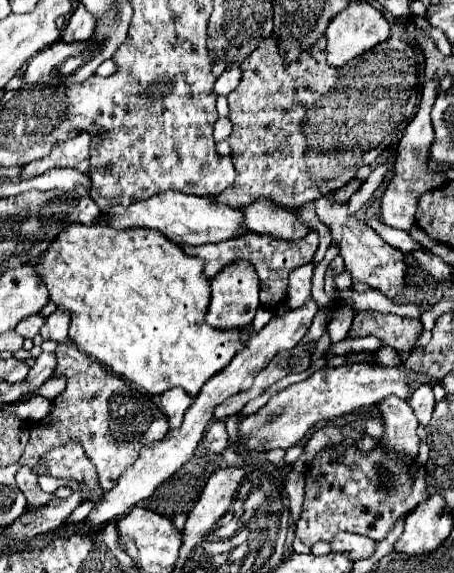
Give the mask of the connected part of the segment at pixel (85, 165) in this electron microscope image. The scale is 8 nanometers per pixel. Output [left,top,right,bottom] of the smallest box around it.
[21,131,95,179]

